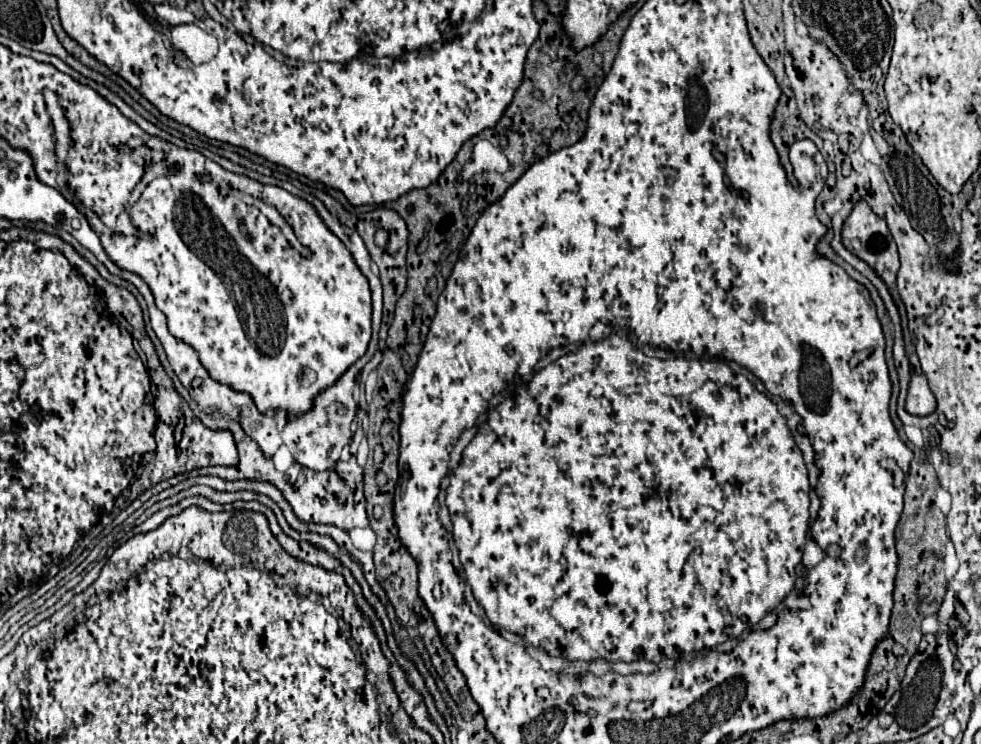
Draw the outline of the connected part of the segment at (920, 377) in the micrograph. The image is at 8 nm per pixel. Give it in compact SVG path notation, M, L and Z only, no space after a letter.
M914 368L908 388L908 398L906 398L906 412L916 416L928 416L934 410L936 410L936 398L928 388L926 376L920 368Z

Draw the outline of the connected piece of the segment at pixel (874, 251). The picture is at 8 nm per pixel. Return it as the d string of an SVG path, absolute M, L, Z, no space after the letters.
M860 200L860 202L854 206L854 210L850 212L850 216L846 218L844 230L842 230L842 242L844 242L844 246L846 246L852 254L856 254L858 258L862 258L864 262L868 262L868 264L876 270L876 274L888 284L890 294L892 294L894 300L898 302L900 296L898 296L898 290L896 290L896 274L898 274L898 270L900 270L900 260L898 260L896 242L894 242L894 238L890 236L890 230L888 230L888 226L886 226L886 222L884 222L880 216L876 216L876 214L872 212L872 208L870 208L864 200Z

